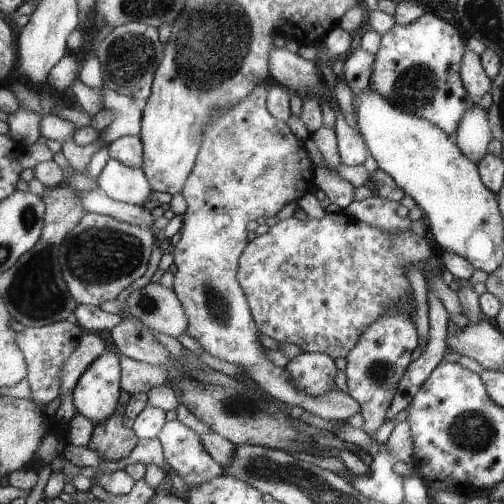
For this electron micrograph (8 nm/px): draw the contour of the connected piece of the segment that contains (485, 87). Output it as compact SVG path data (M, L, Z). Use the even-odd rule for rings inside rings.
M464 48L460 73L464 89L476 100L491 91L492 82L485 74L480 55Z

